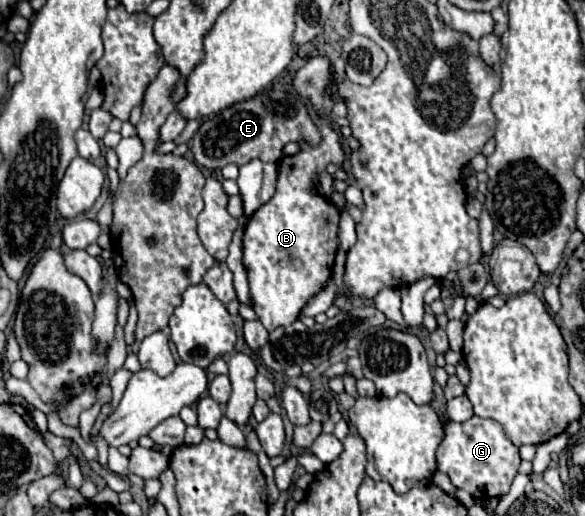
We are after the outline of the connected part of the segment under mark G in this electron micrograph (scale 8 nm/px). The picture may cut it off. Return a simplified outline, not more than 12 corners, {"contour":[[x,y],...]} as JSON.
{"contour":[[496,420],[448,422],[438,470],[474,498],[504,496],[518,448]]}

